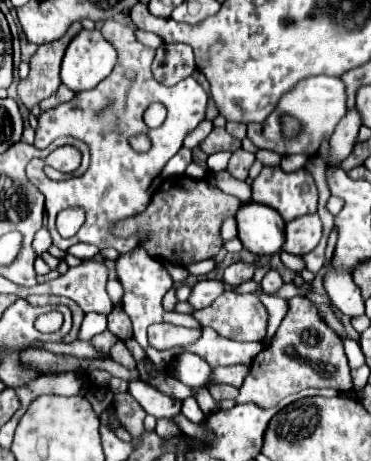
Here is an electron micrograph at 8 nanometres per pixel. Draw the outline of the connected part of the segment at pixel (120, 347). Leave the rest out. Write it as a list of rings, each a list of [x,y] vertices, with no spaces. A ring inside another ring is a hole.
[[[119,339],[115,345],[113,345],[113,351],[111,351],[111,357],[117,361],[117,363],[121,363],[121,365],[125,365],[127,369],[135,369],[135,359],[133,359],[133,355],[129,353],[129,349],[125,347],[125,343]]]

